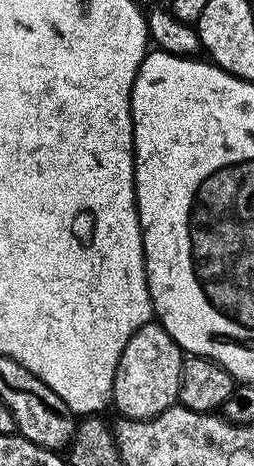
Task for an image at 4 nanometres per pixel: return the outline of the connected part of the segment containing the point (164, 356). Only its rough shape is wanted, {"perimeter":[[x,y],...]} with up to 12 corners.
{"perimeter":[[162,325],[120,355],[113,408],[147,421],[178,400],[183,356]]}

